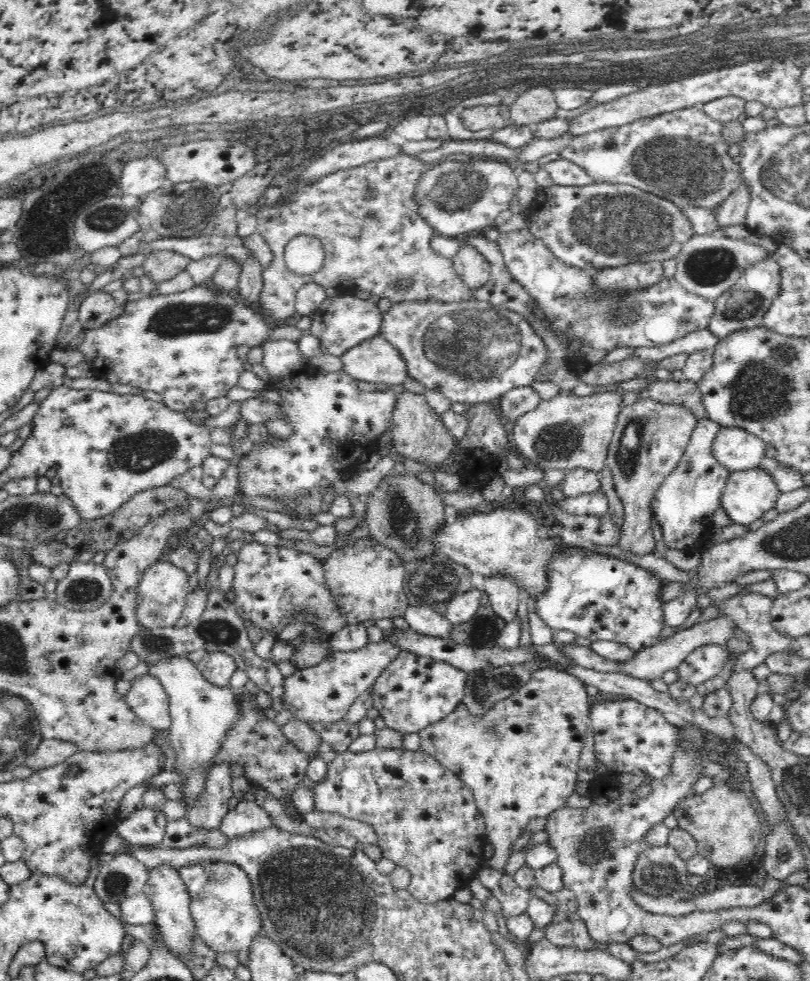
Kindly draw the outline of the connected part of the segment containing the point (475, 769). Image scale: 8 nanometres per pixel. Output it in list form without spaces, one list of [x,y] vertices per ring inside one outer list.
[[[557,667],[541,668],[530,674],[530,680],[528,680],[518,692],[514,692],[514,694],[511,694],[508,698],[496,702],[491,709],[486,711],[484,716],[471,714],[470,711],[468,711],[468,707],[466,707],[464,703],[461,703],[447,718],[431,726],[426,726],[426,729],[418,732],[418,735],[420,735],[419,750],[422,753],[430,755],[430,757],[434,757],[446,770],[462,779],[466,787],[469,787],[470,791],[472,791],[476,805],[486,821],[487,841],[490,842],[494,848],[494,854],[492,854],[492,858],[488,861],[488,865],[490,865],[491,869],[504,870],[511,856],[510,846],[512,846],[512,843],[518,840],[518,837],[526,830],[526,825],[532,818],[546,818],[550,816],[554,810],[566,806],[568,804],[568,798],[571,798],[577,792],[579,781],[576,773],[579,771],[578,762],[580,762],[580,756],[582,756],[582,750],[584,750],[584,740],[586,740],[587,735],[586,725],[589,720],[589,709],[586,703],[588,702],[588,697],[589,694],[585,689],[584,683],[582,683],[578,677]]]

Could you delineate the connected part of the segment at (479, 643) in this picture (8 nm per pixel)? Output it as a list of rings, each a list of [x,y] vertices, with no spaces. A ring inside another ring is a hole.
[[[492,605],[479,606],[468,622],[453,625],[449,639],[470,648],[492,648],[505,622],[493,611]]]

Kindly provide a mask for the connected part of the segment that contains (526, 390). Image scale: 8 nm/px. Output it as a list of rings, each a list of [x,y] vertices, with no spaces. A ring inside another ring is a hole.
[[[528,386],[510,390],[495,404],[504,421],[514,422],[516,418],[520,418],[522,414],[534,410],[540,402],[542,402],[542,398],[540,398],[538,392]]]

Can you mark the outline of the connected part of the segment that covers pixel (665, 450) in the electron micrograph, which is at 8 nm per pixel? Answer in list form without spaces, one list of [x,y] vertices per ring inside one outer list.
[[[644,397],[632,405],[626,405],[620,410],[605,460],[605,466],[611,470],[615,491],[623,502],[625,513],[624,523],[621,526],[621,537],[617,542],[620,549],[629,550],[632,555],[637,554],[638,556],[654,552],[656,540],[654,540],[650,527],[652,523],[651,502],[654,499],[655,490],[682,460],[692,432],[696,428],[696,420],[693,411],[680,405],[680,403],[662,404],[649,397]]]

